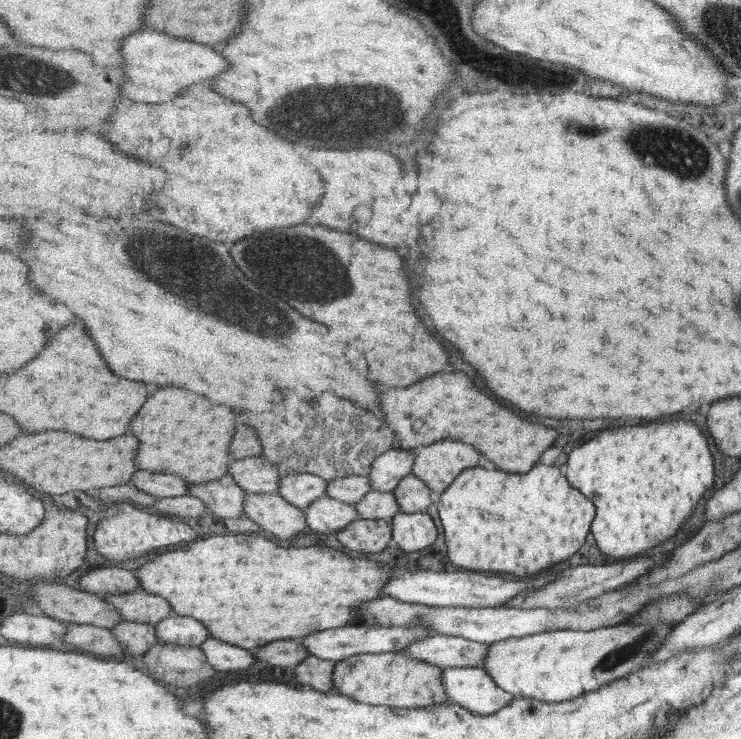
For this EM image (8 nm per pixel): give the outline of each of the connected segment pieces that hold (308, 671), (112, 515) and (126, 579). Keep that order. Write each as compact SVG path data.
M312 654L292 669L293 676L301 680L299 683L308 684L315 690L324 693L336 692L334 673L337 663L337 661L322 659Z
M133 502L116 503L110 506L104 518L97 522L94 548L110 562L120 562L126 558L129 560L141 558L153 550L161 550L165 546L173 546L183 540L191 542L197 536L200 535L187 524L180 522L177 517L149 514L136 508Z
M100 566L95 572L83 575L77 582L79 588L102 596L122 594L141 588L136 571L125 570L116 566Z

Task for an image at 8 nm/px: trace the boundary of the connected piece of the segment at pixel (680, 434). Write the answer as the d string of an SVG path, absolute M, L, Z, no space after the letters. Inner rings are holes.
M691 420L605 430L593 440L575 448L569 454L569 460L565 459L564 471L571 484L575 484L585 496L591 496L593 504L599 508L592 533L599 549L617 560L643 556L647 550L675 536L716 481L715 460L709 438Z

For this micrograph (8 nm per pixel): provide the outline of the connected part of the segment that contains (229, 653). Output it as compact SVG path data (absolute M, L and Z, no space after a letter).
M211 638L201 644L207 660L218 672L225 670L247 670L257 664L254 651Z

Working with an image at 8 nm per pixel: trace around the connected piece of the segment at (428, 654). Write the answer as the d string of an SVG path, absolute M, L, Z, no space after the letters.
M445 635L413 642L401 650L413 659L423 660L443 670L482 666L489 651L487 643L475 642L463 636Z

